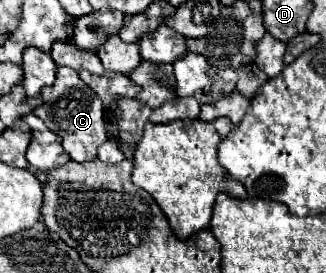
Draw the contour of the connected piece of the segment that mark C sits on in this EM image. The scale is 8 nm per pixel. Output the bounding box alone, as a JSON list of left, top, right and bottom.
[34,67,106,161]

